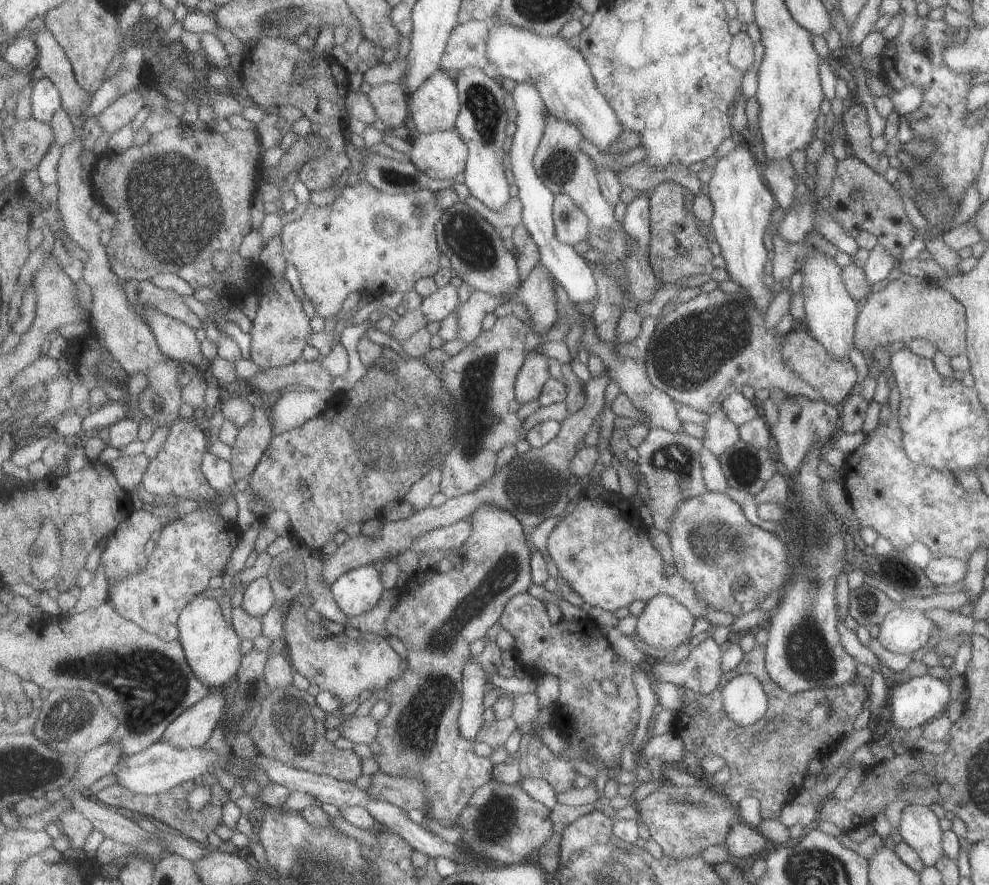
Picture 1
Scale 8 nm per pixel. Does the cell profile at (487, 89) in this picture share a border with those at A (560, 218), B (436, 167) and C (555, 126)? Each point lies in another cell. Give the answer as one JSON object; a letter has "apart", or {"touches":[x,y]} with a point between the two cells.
{"A":"apart","B":{"touches":[467,147]},"C":"apart"}

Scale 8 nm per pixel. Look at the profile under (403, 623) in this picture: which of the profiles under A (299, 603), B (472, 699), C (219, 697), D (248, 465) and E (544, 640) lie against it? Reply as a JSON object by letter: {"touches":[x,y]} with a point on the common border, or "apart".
{"A":{"touches":[392,681]},"B":{"touches":[462,704]},"C":"apart","D":"apart","E":{"touches":[509,601]}}

